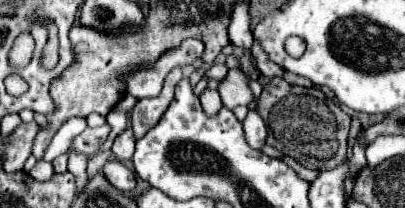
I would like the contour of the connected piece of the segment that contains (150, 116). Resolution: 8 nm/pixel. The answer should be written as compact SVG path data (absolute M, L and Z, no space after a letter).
M172 70L164 82L160 96L136 102L134 110L130 112L130 126L134 130L134 138L146 134L146 130L150 130L150 126L154 126L154 122L158 122L158 118L166 112L166 106L174 98L174 88L180 80L182 80L182 70Z

